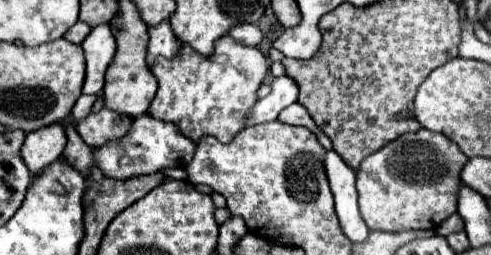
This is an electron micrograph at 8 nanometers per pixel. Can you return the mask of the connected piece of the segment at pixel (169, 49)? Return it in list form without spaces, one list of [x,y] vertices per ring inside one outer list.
[[[164,21],[160,25],[152,25],[148,27],[148,53],[146,53],[146,63],[148,67],[154,65],[156,57],[166,57],[166,59],[174,59],[180,45],[170,29],[170,21]]]

